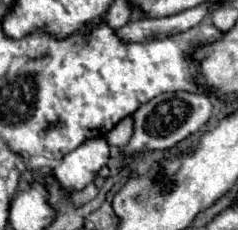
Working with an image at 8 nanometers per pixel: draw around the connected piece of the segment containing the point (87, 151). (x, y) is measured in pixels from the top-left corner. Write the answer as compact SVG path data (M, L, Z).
M92 138L86 140L82 146L72 150L62 158L62 164L54 168L56 178L60 184L70 190L80 190L88 182L92 182L102 166L106 166L110 156L110 146L106 138Z

